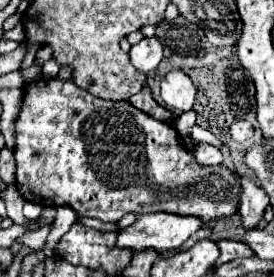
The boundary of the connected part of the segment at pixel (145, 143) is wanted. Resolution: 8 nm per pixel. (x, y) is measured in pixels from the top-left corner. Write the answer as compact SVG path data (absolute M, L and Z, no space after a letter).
M36 78L24 86L22 108L16 118L16 188L26 202L40 206L70 206L80 216L98 218L102 222L118 222L124 214L172 212L180 216L196 216L202 224L218 218L230 218L238 212L242 184L222 164L204 168L180 144L172 124L154 120L130 102L110 102L78 88L74 80Z

